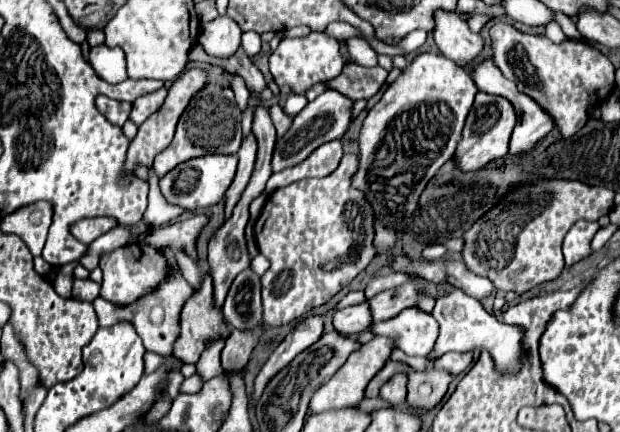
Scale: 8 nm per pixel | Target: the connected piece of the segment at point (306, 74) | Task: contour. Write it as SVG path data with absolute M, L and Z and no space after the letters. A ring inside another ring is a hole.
M311 32L303 38L283 38L277 50L269 56L269 68L275 82L279 86L289 86L293 94L305 94L313 84L337 78L346 62L353 62L353 59L339 54L339 42L325 32Z

